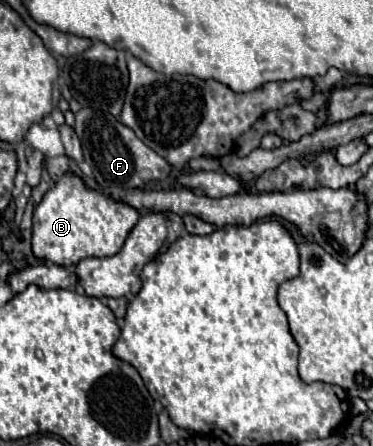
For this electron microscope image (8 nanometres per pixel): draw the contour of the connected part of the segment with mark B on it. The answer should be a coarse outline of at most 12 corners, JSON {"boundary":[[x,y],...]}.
{"boundary":[[66,173],[32,217],[38,259],[116,255],[140,213]]}

